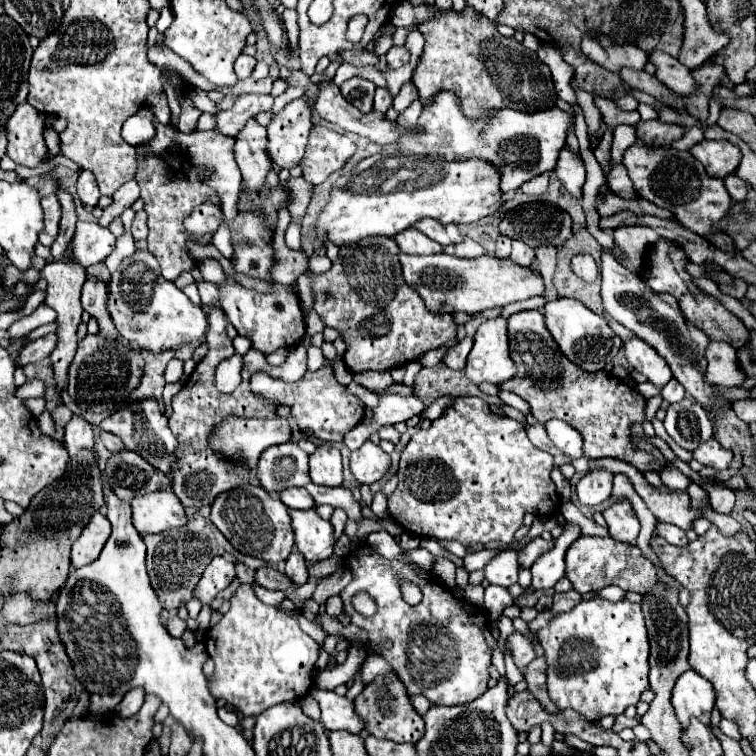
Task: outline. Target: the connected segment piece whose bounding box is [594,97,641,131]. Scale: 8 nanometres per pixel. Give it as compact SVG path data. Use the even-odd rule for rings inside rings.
M594 97L594 102L598 109L600 109L607 128L613 131L618 125L635 125L641 120L637 110L631 112L621 111L616 107L615 103L609 99Z

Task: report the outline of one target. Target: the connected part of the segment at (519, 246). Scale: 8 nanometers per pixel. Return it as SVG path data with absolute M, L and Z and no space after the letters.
M512 241L512 253L510 253L510 259L522 267L530 267L532 261L534 261L534 249L528 247L526 243L522 241Z

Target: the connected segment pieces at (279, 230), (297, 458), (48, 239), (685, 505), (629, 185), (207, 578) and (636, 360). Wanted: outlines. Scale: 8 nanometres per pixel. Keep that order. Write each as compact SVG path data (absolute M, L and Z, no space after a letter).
M278 209L278 227L276 227L276 235L274 235L274 249L278 253L278 265L274 267L274 281L284 283L284 285L294 285L296 279L304 273L310 273L308 263L310 263L310 255L306 255L304 249L300 251L292 251L286 247L284 243L284 229L290 223L290 213L288 209Z
M294 441L274 445L260 457L256 477L268 493L278 493L288 487L304 487L310 483L308 453Z
M56 195L42 197L41 207L44 213L44 231L40 233L40 239L38 241L48 247L48 245L51 245L55 241L58 235L61 208Z
M598 459L594 461L594 467L590 469L606 469L614 475L624 473L630 483L634 485L636 493L644 499L644 503L648 505L648 509L654 513L654 517L658 521L670 521L672 525L688 531L692 527L692 521L698 517L692 509L690 509L690 497L684 491L670 491L668 487L652 487L642 473L638 473L638 469L634 469L632 465L626 465L624 461L614 461L614 459Z
M622 163L614 165L607 176L607 184L609 189L621 198L630 200L637 197L633 183L628 177L627 170Z
M214 557L212 563L202 573L202 577L200 577L200 581L198 581L196 589L194 589L194 597L198 597L204 605L208 605L234 579L236 579L234 561L230 561L226 557Z
M636 335L628 337L624 341L624 353L626 353L630 367L640 371L642 375L646 375L646 379L652 381L654 385L664 387L672 379L672 373L670 373L670 367L666 365L666 361L644 339L640 339Z

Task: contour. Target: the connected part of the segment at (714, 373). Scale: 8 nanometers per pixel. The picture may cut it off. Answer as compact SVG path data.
M710 339L706 347L706 383L738 387L746 377L734 369L734 347L726 341Z

